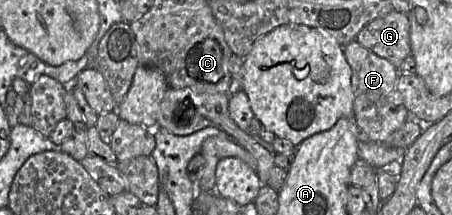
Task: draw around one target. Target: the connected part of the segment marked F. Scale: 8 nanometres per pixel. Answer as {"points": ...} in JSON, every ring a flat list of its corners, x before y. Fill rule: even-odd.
{"points":[[356,40,343,46,344,56,351,67,354,91,353,119,358,127,358,142,386,142,388,137,408,119,409,111,397,90,399,70,385,58,377,56]]}

